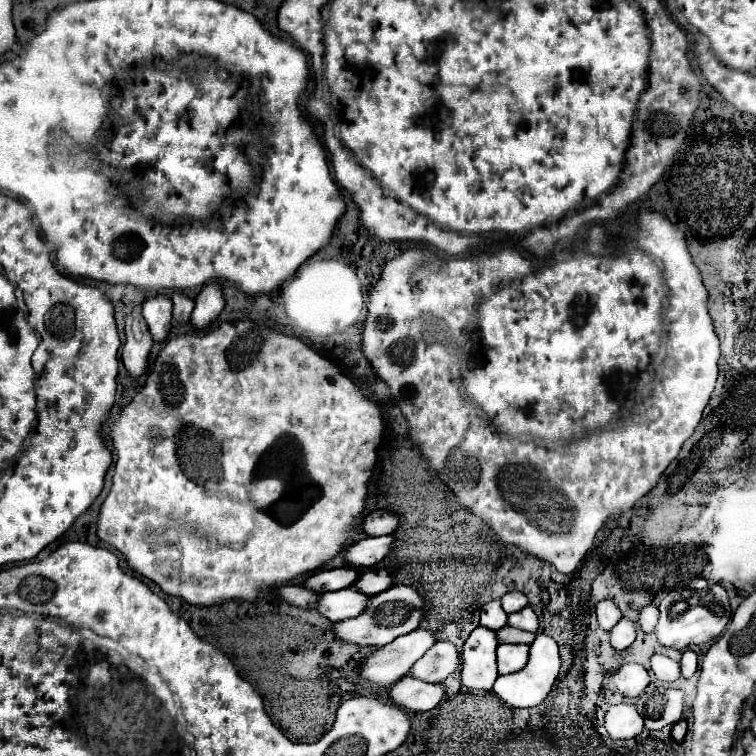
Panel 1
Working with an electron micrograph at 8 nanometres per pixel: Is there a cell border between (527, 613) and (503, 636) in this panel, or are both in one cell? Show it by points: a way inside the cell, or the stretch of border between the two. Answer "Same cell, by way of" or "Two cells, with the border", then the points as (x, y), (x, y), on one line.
Two cells, with the border (507, 625), (513, 626), (513, 628), (518, 628), (519, 630), (526, 630), (530, 633), (536, 633)

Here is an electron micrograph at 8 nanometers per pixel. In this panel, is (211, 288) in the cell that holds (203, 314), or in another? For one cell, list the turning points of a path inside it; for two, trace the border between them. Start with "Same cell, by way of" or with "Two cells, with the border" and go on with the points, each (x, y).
Same cell, by way of (210, 301)

